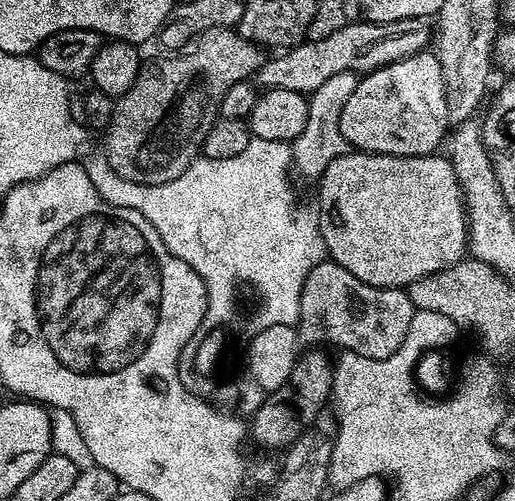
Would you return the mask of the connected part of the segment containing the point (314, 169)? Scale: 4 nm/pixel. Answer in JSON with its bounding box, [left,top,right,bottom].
[290,70,359,180]

